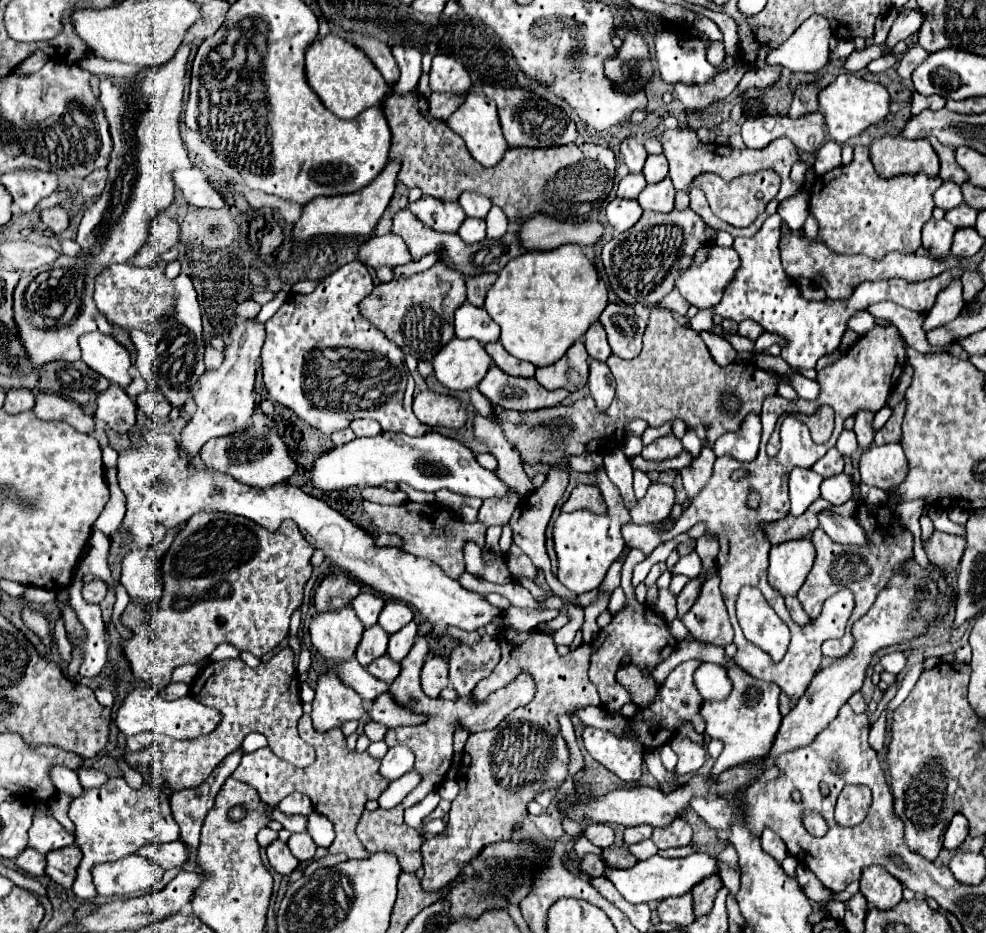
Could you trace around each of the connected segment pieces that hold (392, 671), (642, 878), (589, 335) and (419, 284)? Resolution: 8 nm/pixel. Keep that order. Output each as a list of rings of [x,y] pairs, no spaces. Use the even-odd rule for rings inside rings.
[[[382,656],[382,658],[376,658],[366,670],[368,670],[374,678],[390,684],[390,682],[400,674],[400,664],[392,662],[388,656]]]
[[[698,852],[698,854],[690,854],[686,858],[662,858],[662,856],[652,856],[648,860],[636,862],[634,868],[628,870],[614,870],[608,868],[600,856],[584,856],[580,868],[584,870],[584,874],[588,876],[608,876],[614,886],[620,890],[620,894],[628,900],[628,902],[652,902],[652,900],[664,900],[670,896],[682,896],[686,892],[690,892],[696,884],[700,884],[702,880],[706,880],[708,876],[718,874],[720,870],[720,862],[716,856]]]
[[[600,322],[592,324],[592,328],[588,328],[588,332],[584,334],[584,346],[586,346],[590,358],[600,360],[600,362],[606,362],[608,356],[612,354],[608,340],[606,340],[606,332]]]
[[[434,264],[430,270],[414,274],[406,280],[390,280],[378,284],[360,306],[360,314],[380,328],[390,342],[394,342],[404,354],[416,360],[430,362],[442,346],[454,338],[452,314],[466,300],[466,284],[460,272],[452,272],[444,264]]]

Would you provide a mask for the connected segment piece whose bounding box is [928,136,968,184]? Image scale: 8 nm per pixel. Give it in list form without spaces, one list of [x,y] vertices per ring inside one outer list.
[[[934,136],[932,138],[928,138],[930,140],[930,144],[932,144],[932,148],[936,150],[936,154],[940,156],[940,178],[946,182],[946,180],[952,180],[952,182],[956,182],[956,184],[964,184],[966,180],[968,180],[968,176],[966,176],[966,172],[956,164],[956,160],[954,160],[954,150],[950,148],[950,146],[944,146],[944,144],[940,144]]]

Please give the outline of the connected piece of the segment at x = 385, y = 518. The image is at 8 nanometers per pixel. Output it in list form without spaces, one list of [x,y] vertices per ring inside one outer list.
[[[512,492],[512,500],[484,500],[478,512],[478,522],[466,524],[454,516],[448,514],[446,508],[440,504],[416,504],[416,502],[406,502],[400,506],[382,506],[382,504],[372,504],[372,502],[362,502],[364,512],[370,516],[374,526],[378,528],[378,534],[390,532],[390,534],[400,534],[404,540],[402,548],[414,556],[428,558],[434,564],[438,564],[448,576],[460,576],[464,572],[464,558],[462,558],[462,544],[464,542],[476,542],[478,546],[484,546],[486,530],[490,526],[504,526],[508,524],[512,512],[516,510],[520,502],[520,496]]]

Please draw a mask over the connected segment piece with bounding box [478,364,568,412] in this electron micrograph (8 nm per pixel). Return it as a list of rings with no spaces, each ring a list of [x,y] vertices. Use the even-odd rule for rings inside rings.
[[[496,364],[490,366],[482,384],[478,386],[482,394],[508,410],[538,410],[546,406],[558,406],[568,396],[566,390],[546,390],[538,384],[536,378],[516,378],[500,372]]]

